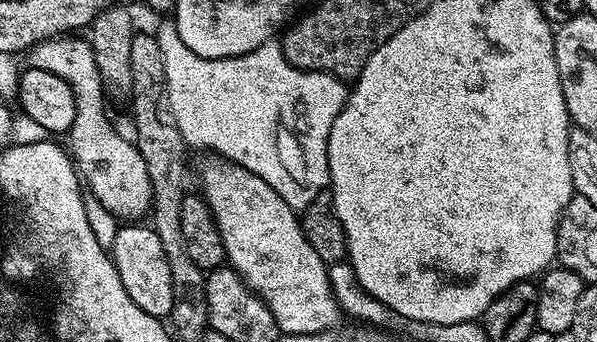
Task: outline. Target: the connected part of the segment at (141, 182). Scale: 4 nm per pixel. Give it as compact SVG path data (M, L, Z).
M58 36L38 42L28 51L29 66L55 72L71 84L77 101L77 111L73 126L67 131L68 149L79 167L84 185L89 186L104 208L113 215L121 214L129 220L139 220L150 213L153 207L154 190L149 165L141 153L140 147L132 137L124 138L113 127L109 114L105 111L105 93L107 87L101 78L95 52L88 41L81 36Z

